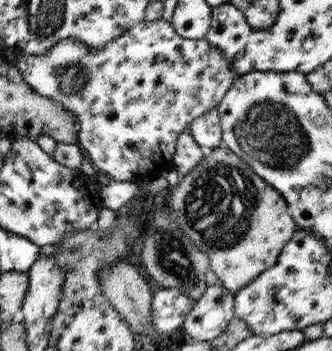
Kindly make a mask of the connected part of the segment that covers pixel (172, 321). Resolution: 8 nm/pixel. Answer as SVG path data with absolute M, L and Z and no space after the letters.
M156 288L151 297L150 323L156 332L172 335L181 328L193 306L176 288Z

